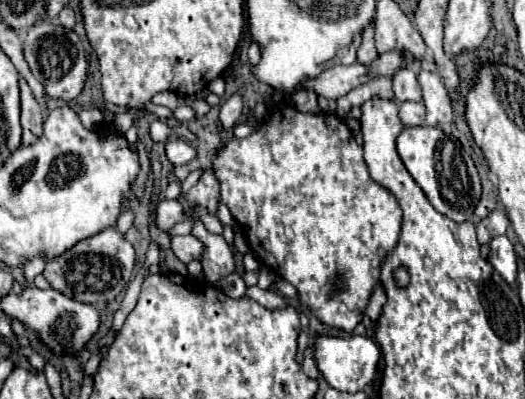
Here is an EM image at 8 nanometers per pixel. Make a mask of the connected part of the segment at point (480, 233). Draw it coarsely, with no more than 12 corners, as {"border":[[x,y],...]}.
{"border":[[501,205],[477,223],[479,243],[505,235],[509,217]]}

